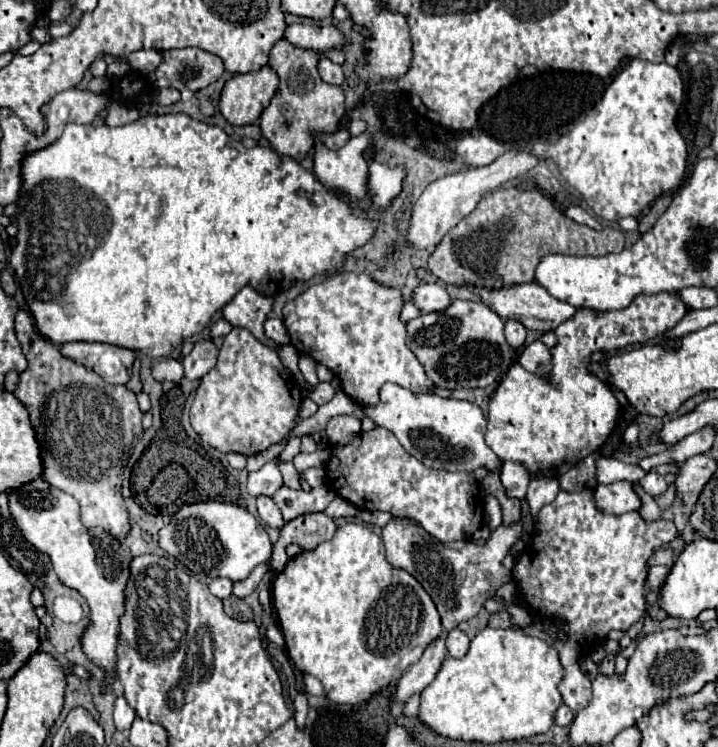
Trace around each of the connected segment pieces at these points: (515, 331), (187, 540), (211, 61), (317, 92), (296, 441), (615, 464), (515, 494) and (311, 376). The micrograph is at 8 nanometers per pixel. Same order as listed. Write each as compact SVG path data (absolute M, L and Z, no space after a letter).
M507 320L505 336L507 336L507 342L513 346L513 350L517 350L517 348L523 346L527 330L525 330L525 326L519 320Z
M225 502L183 506L159 532L159 546L191 572L207 574L211 578L225 576L233 582L245 580L255 566L271 558L271 540L265 526L261 526L261 522L245 508Z
M177 48L165 50L163 62L155 70L155 88L177 88L177 90L201 90L207 88L223 74L223 60L201 48Z
M281 38L271 48L269 66L279 76L279 90L271 98L271 104L263 110L259 118L259 128L261 128L261 134L269 140L273 152L281 158L289 156L295 162L305 160L315 140L323 132L329 132L329 134L337 132L339 120L345 114L343 90L319 78L317 62L319 58L315 52L295 48L293 44L285 42L285 38Z
M294 437L289 440L283 451L275 458L275 460L292 461L299 454L301 437Z
M599 456L595 462L595 482L597 484L613 484L617 480L637 482L645 476L639 466L625 464L615 456Z
M507 460L507 462L503 462L503 472L501 472L501 482L503 482L503 486L505 486L505 490L507 490L507 496L511 496L511 498L525 498L525 494L527 494L527 484L529 484L529 478L531 474L529 474L529 470L523 466L523 464L519 464L519 462L511 462L511 460Z
M299 356L299 370L305 376L309 386L315 386L319 382L319 378L315 374L315 368L317 368L317 362L311 356Z

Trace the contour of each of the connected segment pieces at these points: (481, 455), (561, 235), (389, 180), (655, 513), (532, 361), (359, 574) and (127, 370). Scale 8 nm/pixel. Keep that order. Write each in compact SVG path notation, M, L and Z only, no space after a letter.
M387 382L379 390L379 404L365 404L361 410L375 424L391 430L399 444L429 468L473 472L479 466L487 466L495 472L501 464L497 454L493 454L493 450L485 444L487 418L473 402L443 398L439 394L417 394Z
M499 188L481 198L477 208L465 216L453 230L445 234L445 238L439 242L435 252L429 258L429 270L443 280L445 284L457 284L463 286L465 282L481 282L481 286L509 286L509 282L531 282L533 270L537 262L545 254L609 254L623 250L625 236L621 230L603 228L601 232L581 226L567 218L561 210L553 206L551 200L547 200L539 190L519 190L519 188Z
M379 162L369 164L369 192L373 196L373 210L381 210L381 206L387 206L401 192L403 178L403 166L389 168Z
M641 492L641 498L643 498L643 508L639 510L641 518L643 518L645 522L655 522L655 520L659 520L659 518L661 518L661 510L659 510L659 506L655 504L655 500L649 498L645 492Z
M541 340L531 342L519 354L519 364L525 370L533 372L533 374L547 374L551 370L551 366L549 366L549 348Z
M345 524L341 528L337 528L337 534L319 544L315 550L309 550L309 552L301 552L297 554L295 558L291 558L287 562L287 566L275 576L273 580L273 606L277 610L277 616L279 616L279 624L281 624L281 632L285 636L285 646L287 646L287 652L291 656L291 660L295 662L295 666L305 672L305 674L311 674L315 678L321 680L323 688L325 688L325 696L335 702L335 704L361 704L361 702L367 702L373 694L377 694L379 690L387 688L393 680L397 680L411 664L415 664L425 648L443 634L443 626L441 626L441 618L439 618L439 612L431 600L431 596L425 592L425 588L405 570L401 568L393 568L387 560L385 560L385 548L383 548L383 540L367 526L363 524Z
M69 342L61 346L61 354L95 370L109 384L127 384L135 362L133 350L101 342Z

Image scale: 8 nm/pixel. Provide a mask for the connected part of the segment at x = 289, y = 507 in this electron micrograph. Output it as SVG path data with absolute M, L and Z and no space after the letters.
M281 486L275 494L273 500L279 506L283 518L289 522L301 514L309 514L309 512L323 512L327 508L327 504L335 498L337 494L333 490L329 490L327 486L321 488L313 488L311 492L305 490L291 490L287 486Z

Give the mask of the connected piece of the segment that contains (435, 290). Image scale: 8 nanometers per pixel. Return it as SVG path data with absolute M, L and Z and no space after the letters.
M423 282L413 292L413 304L421 312L439 312L451 304L451 298L443 286Z

